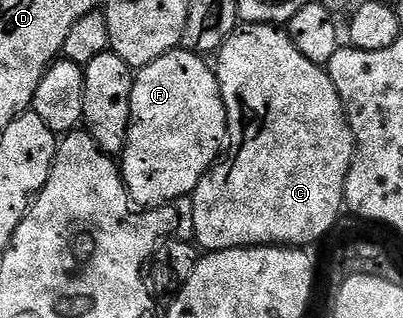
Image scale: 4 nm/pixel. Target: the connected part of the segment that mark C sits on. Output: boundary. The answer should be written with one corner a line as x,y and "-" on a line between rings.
249,23
243,24
241,27
235,29
234,33
224,42
222,48
218,50
216,54
216,72
218,74
218,82
220,83
220,91
222,92
222,98
224,99
224,107
226,108
226,120
228,122
228,129
231,134
242,133
242,142
235,147
234,153
227,152
225,156
221,158
217,163
211,167
211,169
205,173
200,179
200,183
194,188
192,194
192,200
189,202
190,205
190,221
194,224
194,234
192,234
193,240
197,242
203,250
219,253
225,249
241,249
243,247
310,247
313,241
318,241
334,224
338,221
338,212
343,212
344,202
346,199
346,180
348,179
348,171
350,165
354,161
354,132
350,130
350,124
346,118
346,112
342,106
342,100
340,95
336,91
336,87
332,83
329,72
323,66
312,63
312,59
308,59
308,55
300,55
300,51
292,43
289,32
285,28
277,25
252,25

